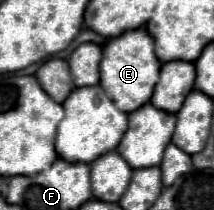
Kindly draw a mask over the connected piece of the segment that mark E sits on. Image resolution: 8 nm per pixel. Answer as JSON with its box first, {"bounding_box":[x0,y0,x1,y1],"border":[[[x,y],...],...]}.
{"bounding_box":[100,29,160,111],"border":[[[130,29],[118,37],[106,41],[102,49],[100,61],[100,85],[106,89],[106,95],[118,105],[122,111],[134,111],[150,101],[150,93],[158,83],[158,69],[160,61],[154,53],[154,39],[146,29]]]}

